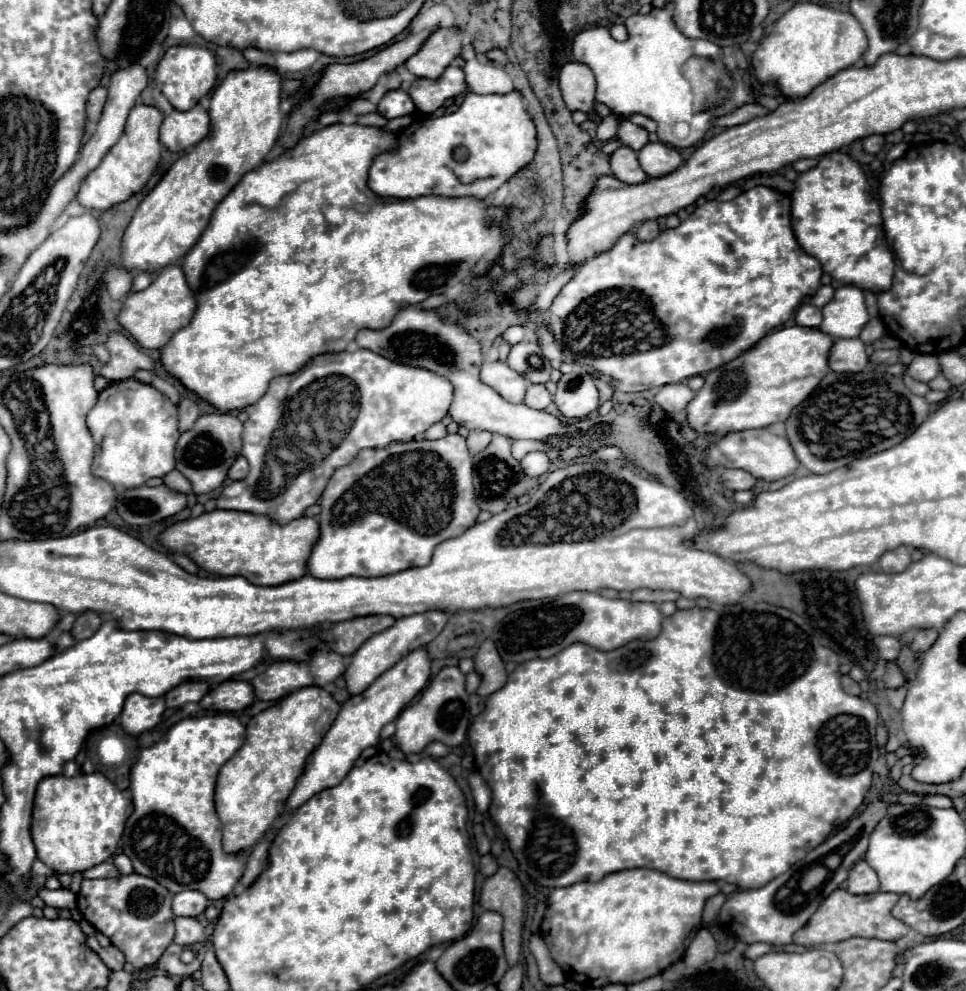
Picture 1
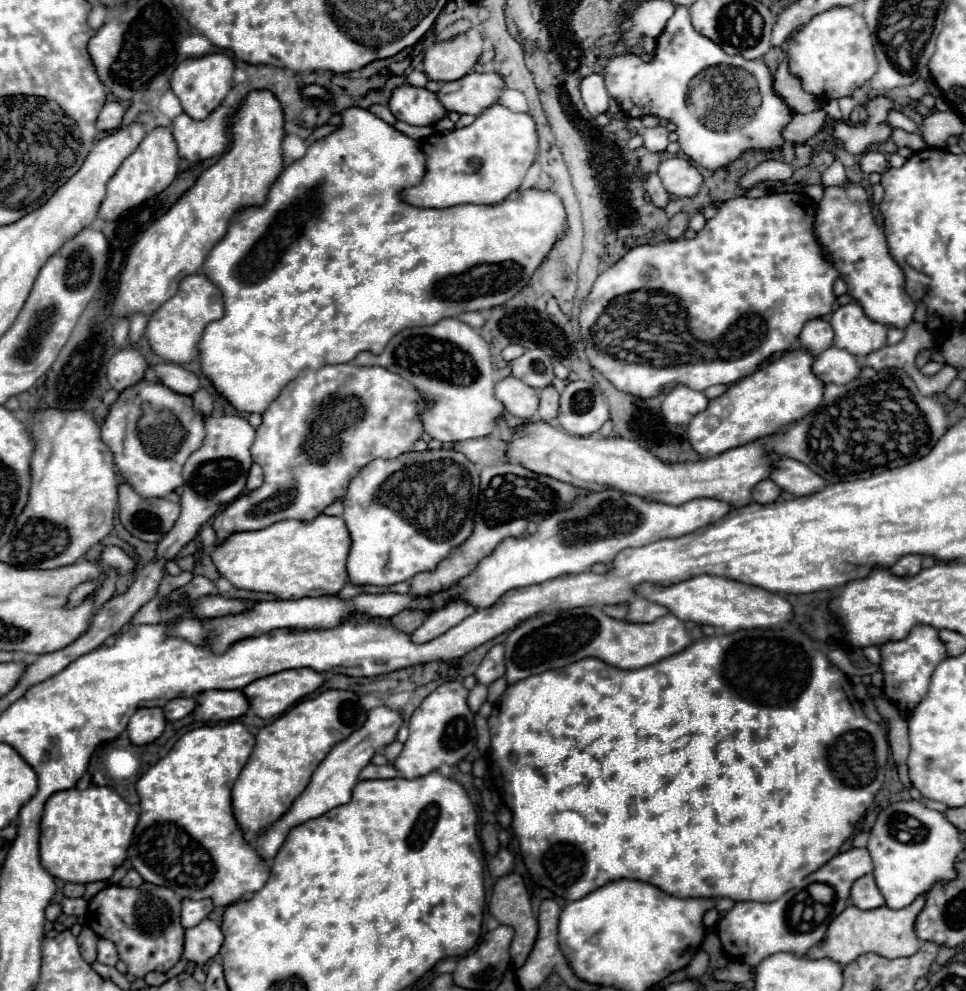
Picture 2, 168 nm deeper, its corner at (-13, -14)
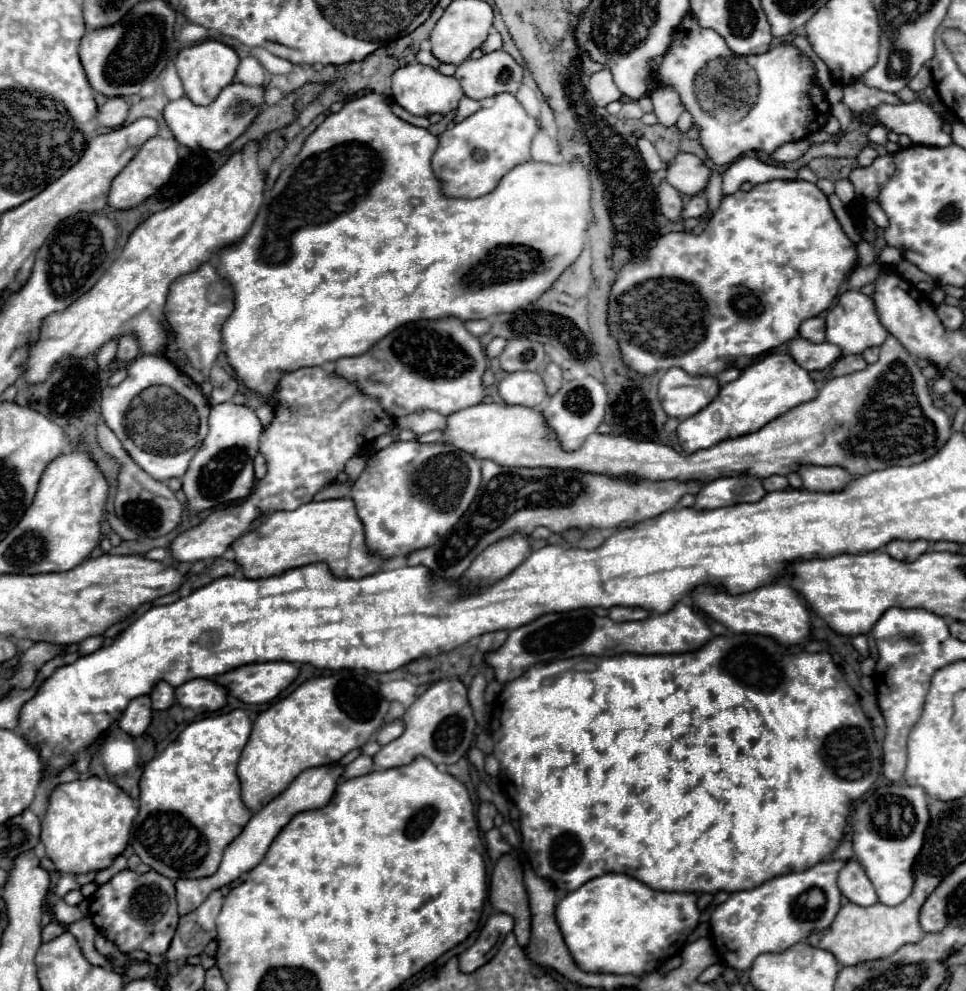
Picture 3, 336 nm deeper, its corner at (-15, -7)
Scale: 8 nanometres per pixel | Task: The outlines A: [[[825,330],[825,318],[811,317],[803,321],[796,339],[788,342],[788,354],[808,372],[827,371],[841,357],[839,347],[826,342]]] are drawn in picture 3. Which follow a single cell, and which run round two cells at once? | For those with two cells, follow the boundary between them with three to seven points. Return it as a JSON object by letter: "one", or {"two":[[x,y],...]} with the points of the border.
{"A":{"two":[[798,336],[800,335],[817,343],[825,342]]}}

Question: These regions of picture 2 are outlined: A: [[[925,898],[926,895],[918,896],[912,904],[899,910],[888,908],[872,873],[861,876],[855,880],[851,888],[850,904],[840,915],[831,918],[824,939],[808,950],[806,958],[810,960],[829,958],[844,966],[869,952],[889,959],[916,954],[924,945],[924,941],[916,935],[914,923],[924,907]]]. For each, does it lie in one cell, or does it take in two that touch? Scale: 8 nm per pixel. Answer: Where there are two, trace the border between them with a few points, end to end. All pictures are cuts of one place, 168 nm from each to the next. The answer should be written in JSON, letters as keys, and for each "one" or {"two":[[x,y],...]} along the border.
{"A":{"two":[[850,903],[861,909],[872,909],[885,905]]}}

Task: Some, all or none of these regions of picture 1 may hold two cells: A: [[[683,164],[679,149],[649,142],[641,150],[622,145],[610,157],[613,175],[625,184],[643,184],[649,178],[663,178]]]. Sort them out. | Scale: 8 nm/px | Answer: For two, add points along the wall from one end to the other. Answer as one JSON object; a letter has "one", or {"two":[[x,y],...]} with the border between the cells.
{"A":{"two":[[637,150],[639,166],[649,177]]}}

